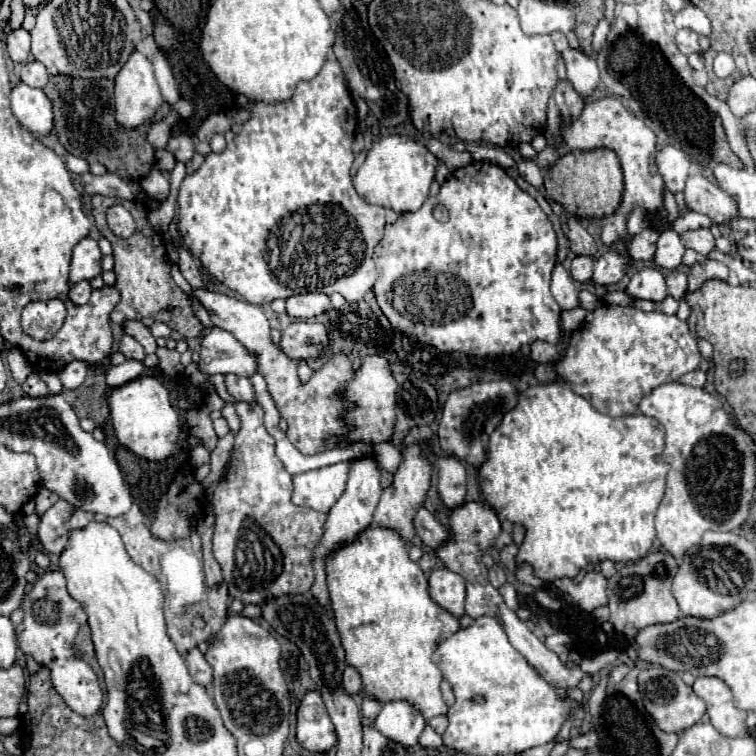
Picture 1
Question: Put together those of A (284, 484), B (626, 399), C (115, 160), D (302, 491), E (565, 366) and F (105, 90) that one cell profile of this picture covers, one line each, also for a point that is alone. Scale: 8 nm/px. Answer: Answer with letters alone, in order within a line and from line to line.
A
B E
C F
D

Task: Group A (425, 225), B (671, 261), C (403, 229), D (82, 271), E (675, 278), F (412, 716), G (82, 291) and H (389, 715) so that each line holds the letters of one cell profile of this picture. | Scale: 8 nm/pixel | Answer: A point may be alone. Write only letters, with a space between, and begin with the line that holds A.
A C
B
D
E
F H
G

